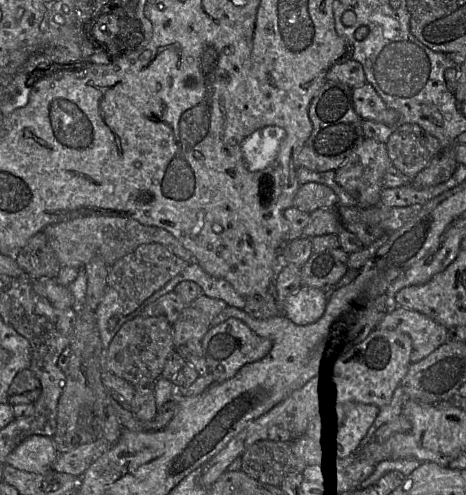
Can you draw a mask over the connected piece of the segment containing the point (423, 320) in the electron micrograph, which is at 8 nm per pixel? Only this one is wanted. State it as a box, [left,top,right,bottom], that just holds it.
[378,307,449,363]

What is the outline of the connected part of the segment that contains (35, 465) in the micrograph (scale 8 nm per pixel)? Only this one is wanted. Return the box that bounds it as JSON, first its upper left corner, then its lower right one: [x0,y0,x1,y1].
[5,435,58,473]

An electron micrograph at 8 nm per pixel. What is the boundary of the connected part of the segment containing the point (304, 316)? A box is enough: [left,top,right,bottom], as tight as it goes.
[283,286,326,325]

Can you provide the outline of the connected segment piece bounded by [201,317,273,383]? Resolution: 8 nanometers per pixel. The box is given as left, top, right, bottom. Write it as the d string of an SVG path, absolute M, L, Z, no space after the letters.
M235 317L211 326L201 343L209 372L213 374L216 383L232 378L245 364L264 358L273 346L270 339L258 336L243 321Z

